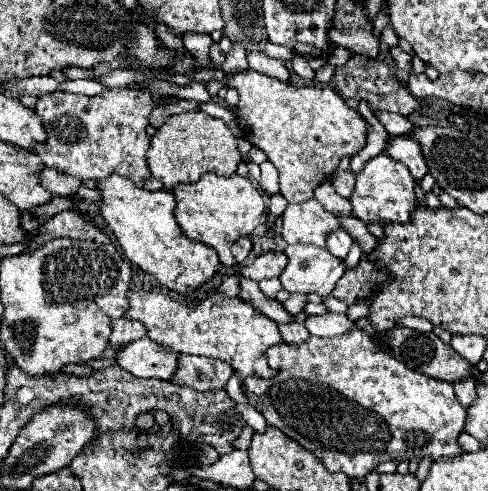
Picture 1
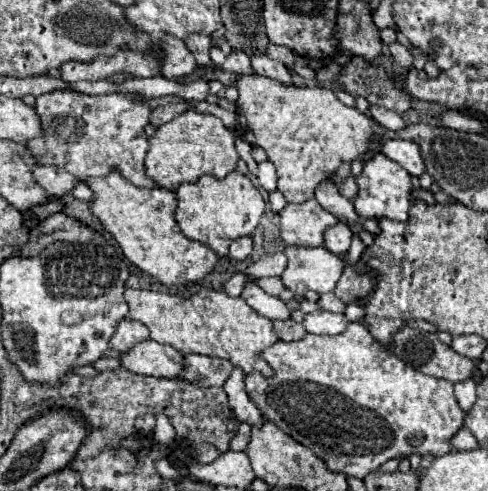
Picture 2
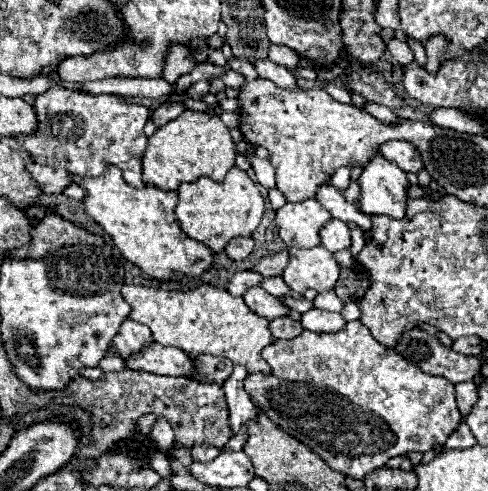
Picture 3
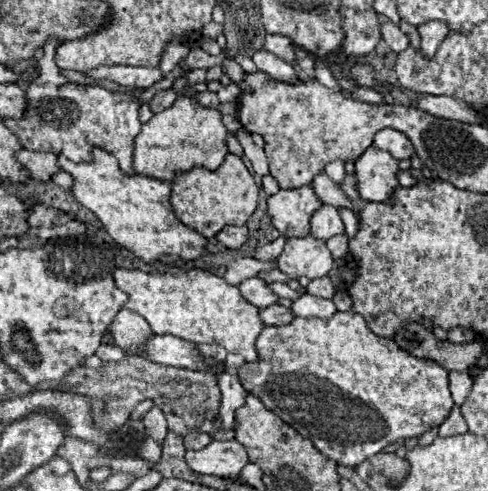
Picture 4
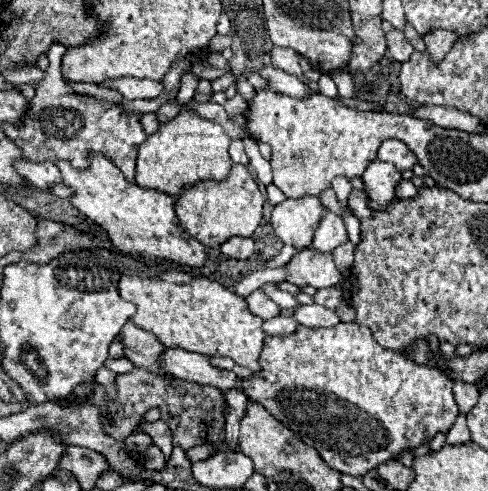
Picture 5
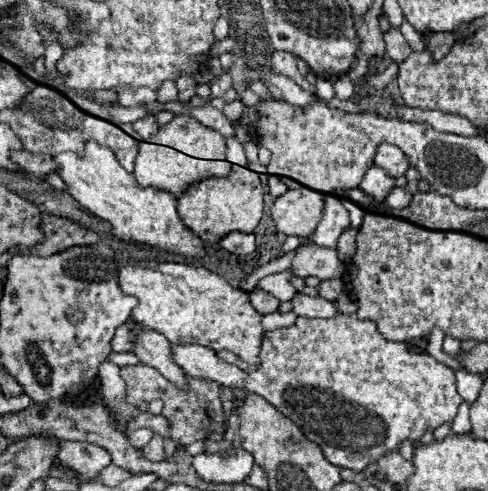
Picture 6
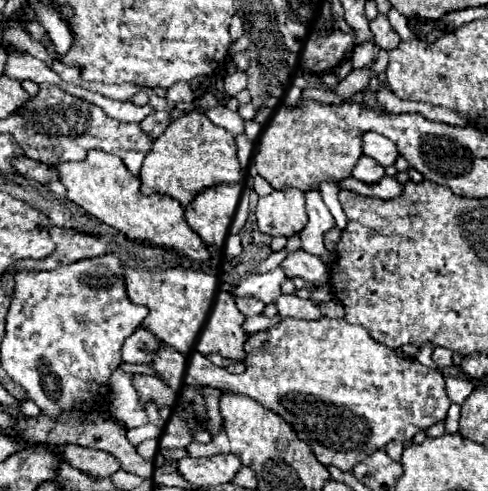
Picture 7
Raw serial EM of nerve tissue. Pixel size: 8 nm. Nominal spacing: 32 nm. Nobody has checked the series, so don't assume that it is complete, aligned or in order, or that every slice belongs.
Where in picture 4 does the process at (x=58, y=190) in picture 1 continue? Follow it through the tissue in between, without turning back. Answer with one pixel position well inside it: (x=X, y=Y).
(x=43, y=166)

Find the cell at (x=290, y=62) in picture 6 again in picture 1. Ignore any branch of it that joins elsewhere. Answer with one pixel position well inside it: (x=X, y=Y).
(x=271, y=50)

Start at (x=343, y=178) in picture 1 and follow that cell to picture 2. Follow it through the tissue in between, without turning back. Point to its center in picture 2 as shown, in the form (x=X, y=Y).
(x=349, y=189)

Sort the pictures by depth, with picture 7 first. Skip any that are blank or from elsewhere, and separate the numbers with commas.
7, 6, 5, 4, 3, 2, 1

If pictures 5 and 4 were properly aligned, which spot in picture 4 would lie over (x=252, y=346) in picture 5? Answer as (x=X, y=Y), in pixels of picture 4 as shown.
(x=246, y=334)

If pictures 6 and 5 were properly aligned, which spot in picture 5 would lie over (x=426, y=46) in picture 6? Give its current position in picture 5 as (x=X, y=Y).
(x=428, y=42)

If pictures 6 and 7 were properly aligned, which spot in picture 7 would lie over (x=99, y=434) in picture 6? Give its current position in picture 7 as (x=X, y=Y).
(x=107, y=441)

